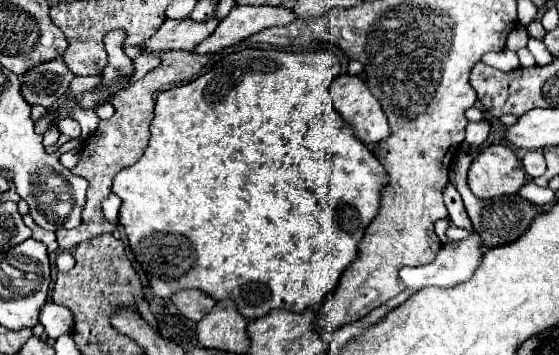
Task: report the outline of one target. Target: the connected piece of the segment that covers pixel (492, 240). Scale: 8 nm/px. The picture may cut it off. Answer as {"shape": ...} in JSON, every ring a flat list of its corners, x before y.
{"shape":[[460,152,451,167,451,183,455,183,457,191,461,193,463,197,463,205,471,217,471,223,475,227,475,231,481,235,481,239,489,245,489,247,497,247,497,245,505,245,505,243,511,243,515,241,519,235,523,235,529,227,529,223,535,219,537,215,537,209,527,203,525,199,521,199,519,195,505,195,505,197,497,197,497,199,489,199,489,201,481,201,477,199,469,185,467,185,467,179,465,179,465,169,467,169,467,161,469,161,469,155,464,152]]}

